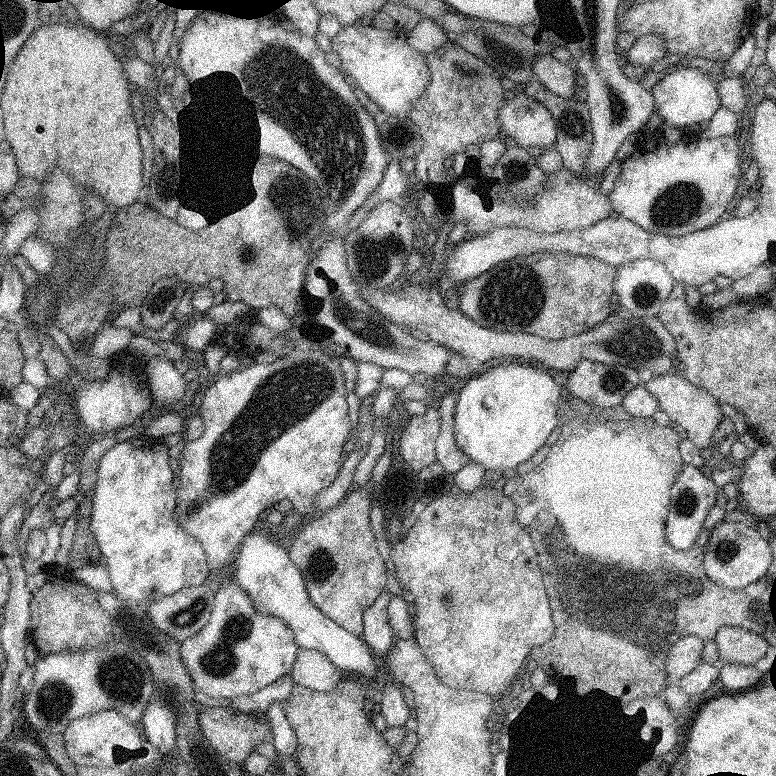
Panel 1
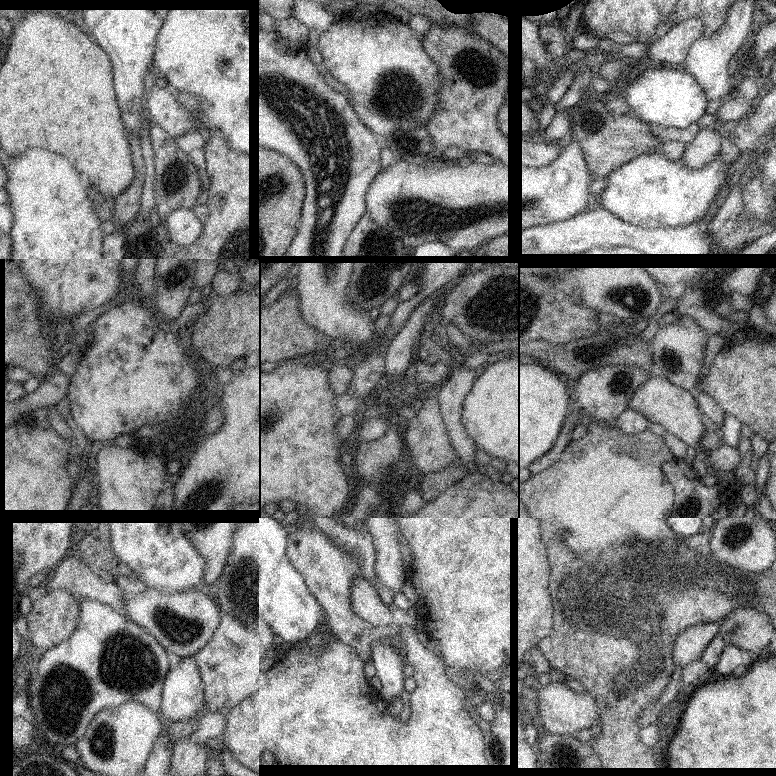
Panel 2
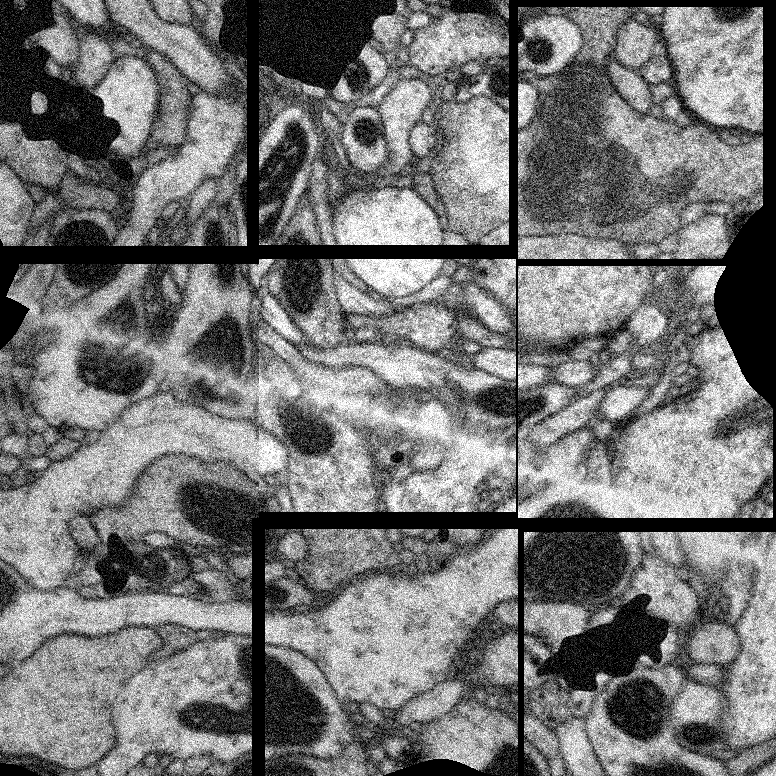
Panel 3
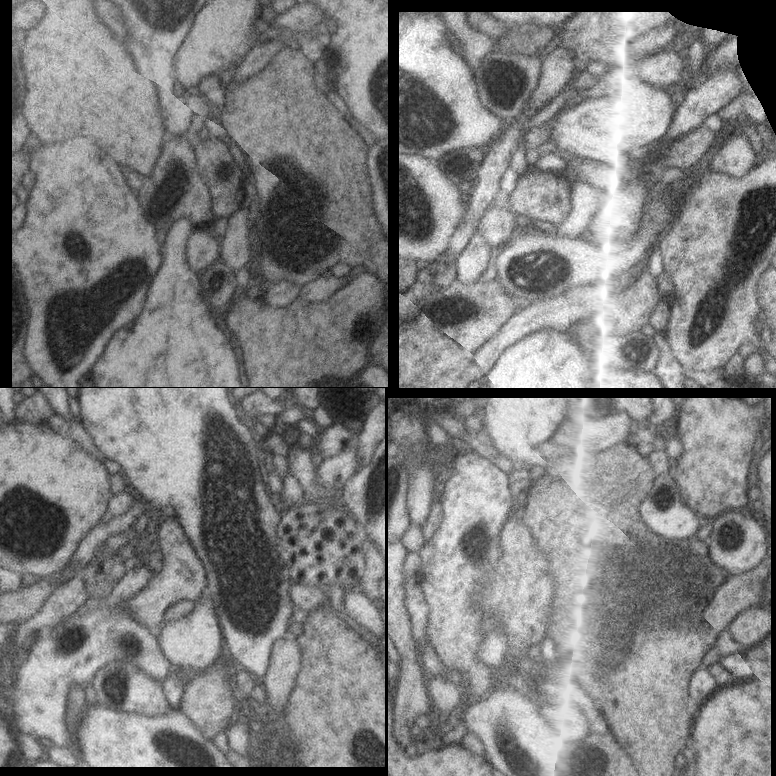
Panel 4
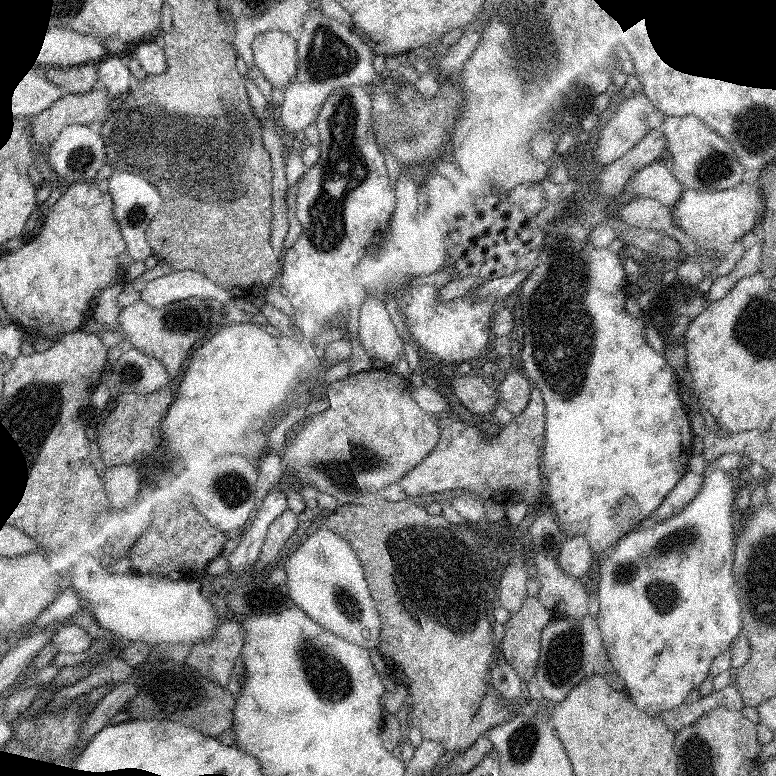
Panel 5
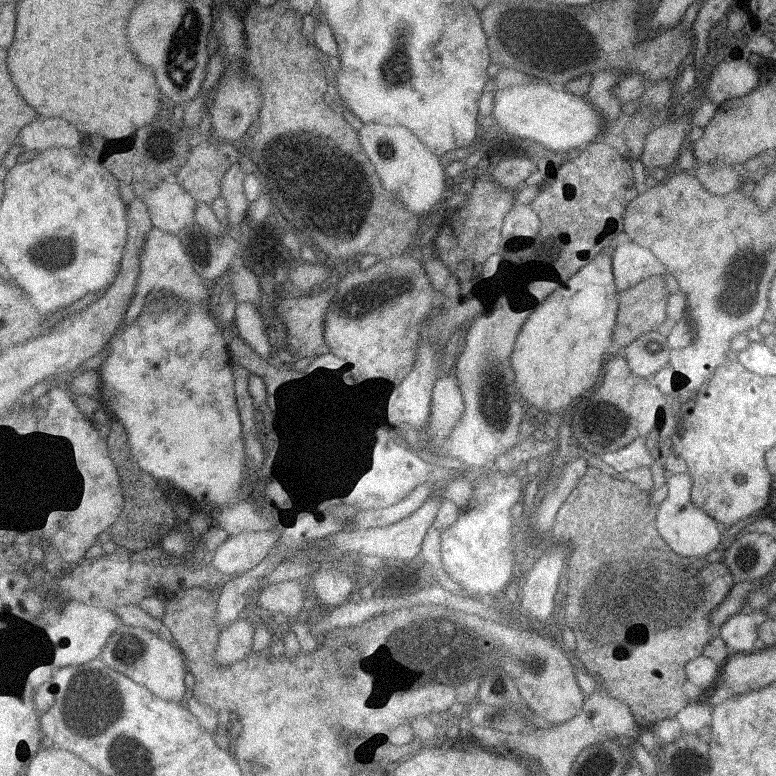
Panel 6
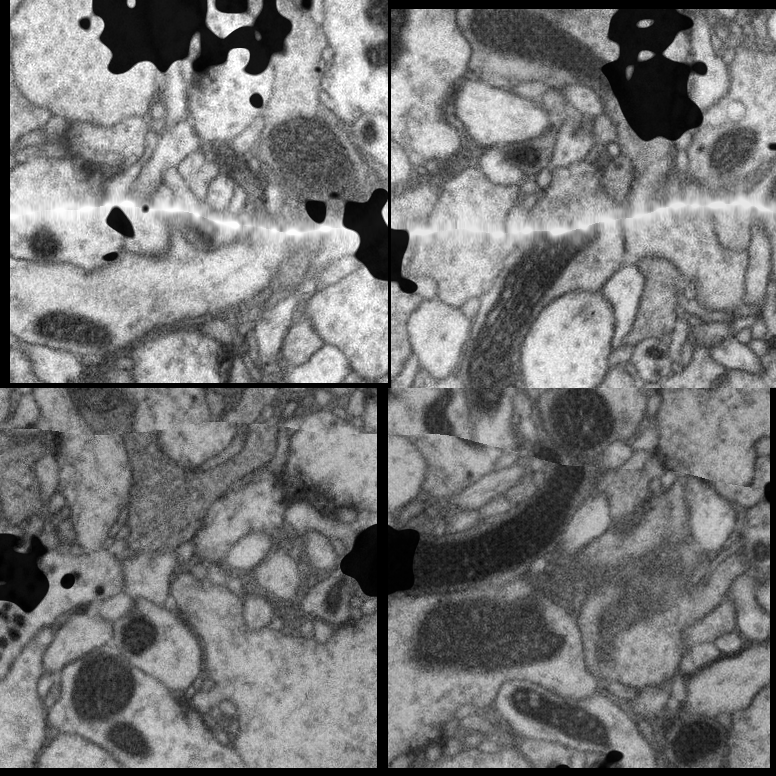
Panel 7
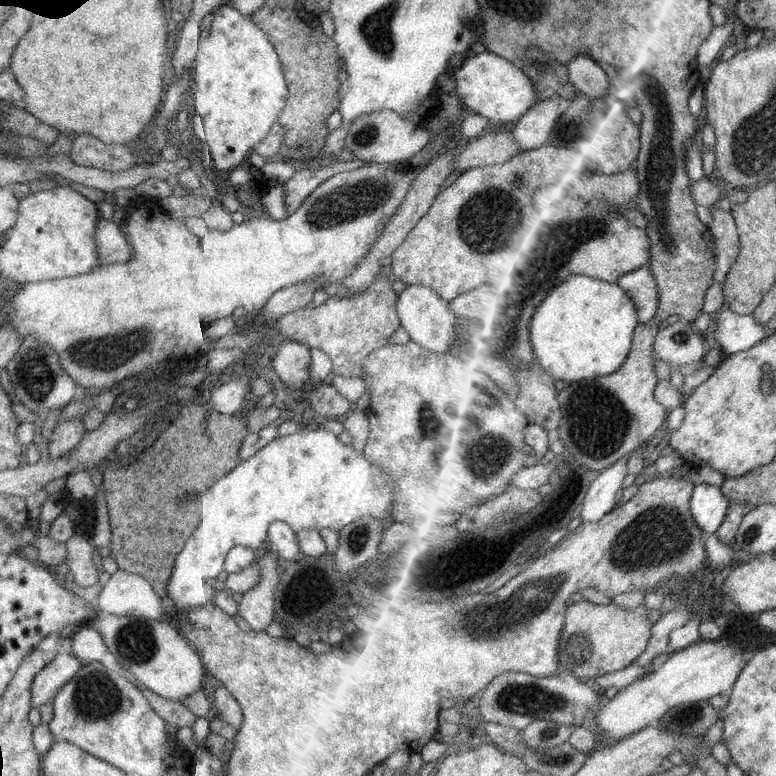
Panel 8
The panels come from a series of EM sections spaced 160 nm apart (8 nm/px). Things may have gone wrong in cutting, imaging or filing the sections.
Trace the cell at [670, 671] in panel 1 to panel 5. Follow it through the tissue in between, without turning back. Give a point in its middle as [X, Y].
[85, 109]

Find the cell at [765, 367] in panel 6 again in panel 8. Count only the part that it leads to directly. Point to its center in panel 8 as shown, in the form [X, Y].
[737, 333]

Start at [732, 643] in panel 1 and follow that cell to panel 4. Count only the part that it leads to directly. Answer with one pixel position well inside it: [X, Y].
[751, 627]

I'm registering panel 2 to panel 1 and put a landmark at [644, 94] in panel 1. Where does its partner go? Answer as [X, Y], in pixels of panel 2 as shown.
[648, 88]

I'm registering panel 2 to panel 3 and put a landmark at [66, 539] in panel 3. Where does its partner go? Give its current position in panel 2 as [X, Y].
[203, 87]

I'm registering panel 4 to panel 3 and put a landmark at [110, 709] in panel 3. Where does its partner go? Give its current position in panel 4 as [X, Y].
[77, 139]

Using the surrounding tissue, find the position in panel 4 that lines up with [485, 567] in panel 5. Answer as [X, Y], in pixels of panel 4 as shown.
[280, 233]

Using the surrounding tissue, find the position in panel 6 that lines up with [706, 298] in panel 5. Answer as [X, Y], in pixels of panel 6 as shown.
[101, 532]

